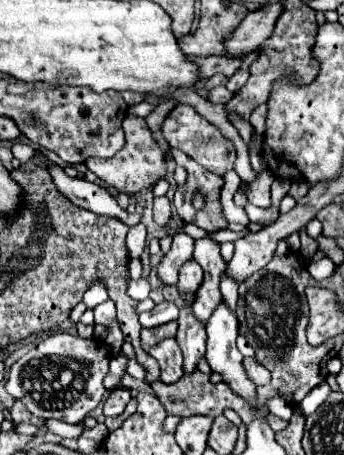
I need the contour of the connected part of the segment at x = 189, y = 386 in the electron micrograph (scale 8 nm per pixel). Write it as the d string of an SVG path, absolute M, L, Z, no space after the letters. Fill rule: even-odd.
M195 370L183 378L183 386L167 386L159 378L149 384L159 402L163 404L167 414L175 416L219 416L225 408L241 408L239 414L243 418L243 402L233 402L233 390L225 384L213 384L209 374ZM171 398L183 398L187 404L171 404Z

